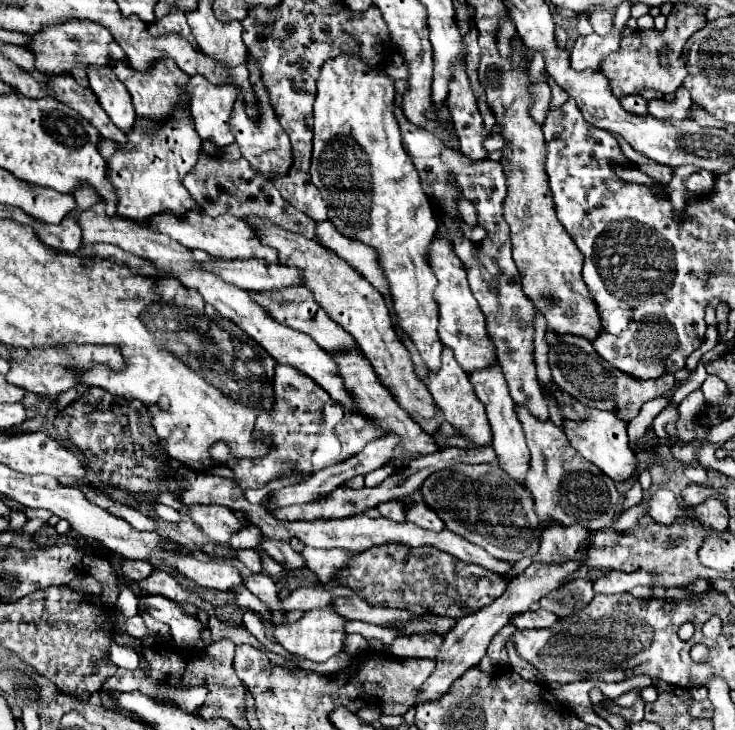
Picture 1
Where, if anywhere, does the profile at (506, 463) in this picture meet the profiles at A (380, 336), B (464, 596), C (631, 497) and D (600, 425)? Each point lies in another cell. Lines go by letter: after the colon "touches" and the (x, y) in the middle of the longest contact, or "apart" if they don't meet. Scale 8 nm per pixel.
A: apart
B: apart
C: apart
D: apart

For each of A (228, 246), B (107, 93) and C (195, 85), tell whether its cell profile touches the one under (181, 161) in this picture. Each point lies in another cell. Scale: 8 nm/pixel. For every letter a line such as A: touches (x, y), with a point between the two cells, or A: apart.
A: touches (175, 216)
B: touches (133, 127)
C: touches (194, 125)

